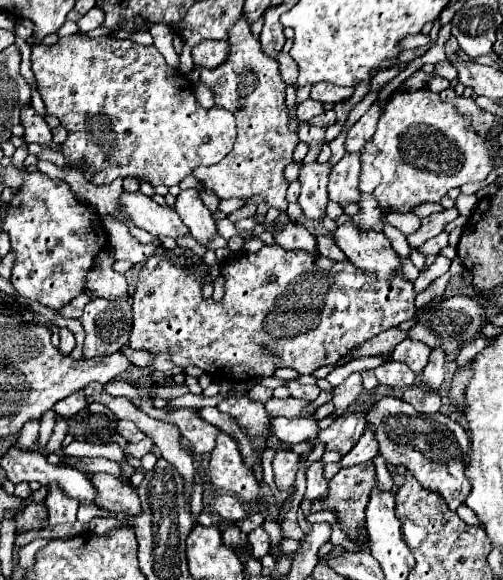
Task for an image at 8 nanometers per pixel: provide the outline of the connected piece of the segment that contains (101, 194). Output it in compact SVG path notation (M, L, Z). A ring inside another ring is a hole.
M38 160L36 162L38 170L48 174L50 178L60 178L64 182L70 184L72 188L72 194L88 204L90 210L94 210L96 214L100 216L106 216L106 214L112 214L118 210L118 196L122 192L122 178L116 178L112 184L104 184L104 186L96 186L92 182L88 182L80 172L76 172L74 168L60 168L52 162L44 162L44 160Z

